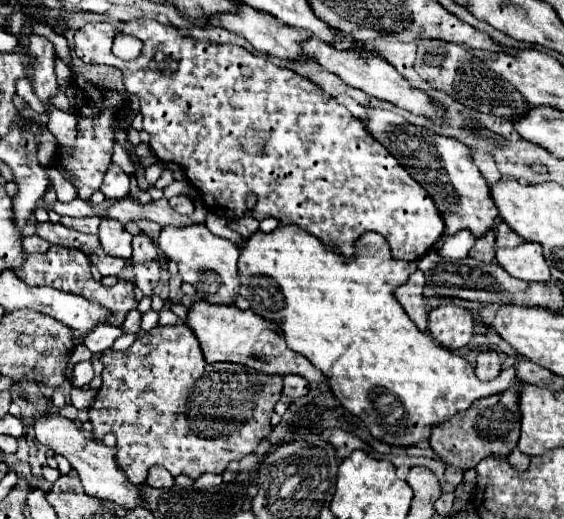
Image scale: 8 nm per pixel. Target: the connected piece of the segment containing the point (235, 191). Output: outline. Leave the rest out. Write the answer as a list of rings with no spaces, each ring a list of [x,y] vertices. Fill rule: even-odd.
[[[144,18],[122,22],[122,32],[140,38],[142,44],[144,44],[142,54],[138,56],[138,60],[122,62],[120,58],[116,58],[112,54],[114,32],[116,30],[114,30],[112,24],[86,24],[86,26],[82,26],[76,32],[76,38],[74,38],[76,54],[84,62],[120,66],[120,70],[124,74],[126,92],[132,92],[132,94],[140,96],[140,112],[144,116],[144,130],[150,134],[152,152],[158,156],[158,160],[176,162],[176,164],[180,164],[184,168],[186,176],[190,178],[190,184],[194,188],[198,188],[198,192],[202,196],[202,202],[210,212],[224,214],[226,218],[234,218],[234,216],[238,218],[238,216],[244,216],[244,214],[252,214],[254,218],[262,220],[266,216],[274,216],[274,218],[282,220],[282,224],[296,224],[302,230],[314,234],[316,238],[322,238],[324,244],[336,246],[344,256],[352,254],[354,240],[366,230],[374,230],[374,232],[380,232],[382,236],[386,236],[386,240],[390,242],[390,248],[392,248],[392,256],[398,258],[398,260],[420,260],[428,250],[432,250],[432,246],[444,234],[444,230],[446,230],[444,218],[442,218],[442,214],[438,214],[438,208],[434,206],[434,200],[430,198],[430,194],[426,194],[426,190],[394,160],[394,156],[384,146],[380,146],[376,140],[370,140],[370,136],[366,134],[366,130],[362,128],[358,118],[354,118],[350,114],[338,114],[336,112],[336,102],[326,95],[318,84],[310,82],[308,78],[296,74],[290,68],[280,68],[280,66],[276,66],[276,64],[272,64],[272,62],[268,62],[264,58],[258,58],[258,56],[250,54],[242,46],[198,42],[192,36],[182,36],[178,32],[178,28],[172,26],[172,24],[162,24],[158,20],[144,20]],[[250,194],[256,196],[256,206],[252,210],[248,210],[248,206],[246,206],[246,200],[248,200]]]

